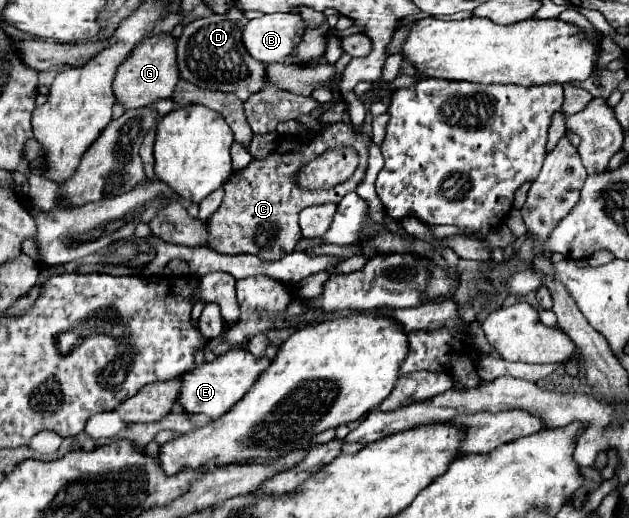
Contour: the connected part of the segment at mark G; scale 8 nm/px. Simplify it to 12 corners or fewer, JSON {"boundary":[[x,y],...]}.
{"boundary":[[152,34],[118,66],[124,110],[170,98],[176,40]]}

